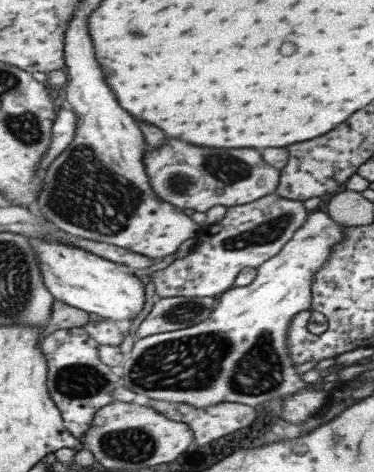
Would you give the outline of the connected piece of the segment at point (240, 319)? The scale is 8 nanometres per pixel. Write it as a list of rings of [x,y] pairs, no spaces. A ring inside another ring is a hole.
[[[313,210],[309,215],[308,222],[294,234],[282,252],[258,268],[257,278],[249,286],[235,286],[219,296],[219,303],[205,322],[146,336],[135,342],[120,367],[122,385],[151,399],[189,403],[199,408],[221,402],[259,406],[306,388],[308,384],[299,375],[299,368],[289,353],[289,328],[299,312],[311,309],[315,274],[329,262],[333,248],[343,242],[343,230],[346,230],[329,213]]]

